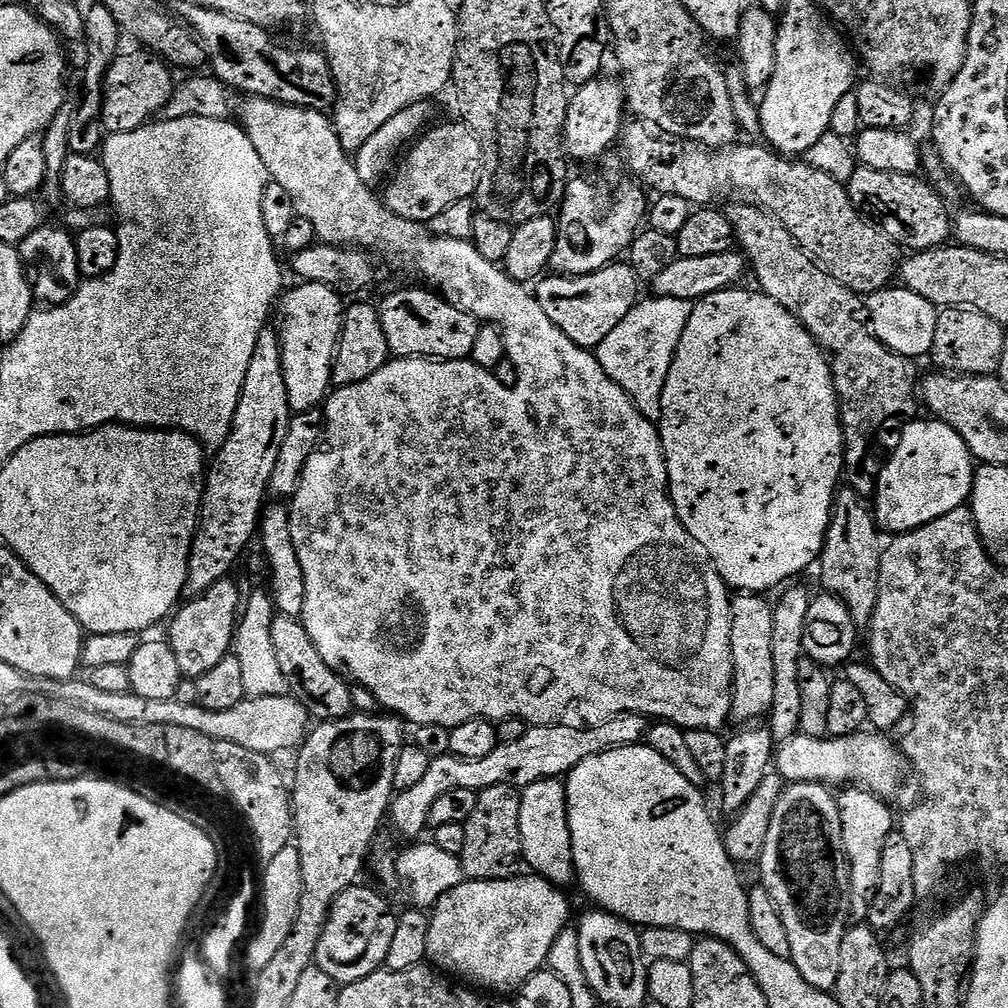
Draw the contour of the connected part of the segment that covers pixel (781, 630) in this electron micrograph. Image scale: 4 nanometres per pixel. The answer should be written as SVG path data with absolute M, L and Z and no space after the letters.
M796 586L785 587L779 593L780 601L775 601L772 610L774 638L770 638L770 647L774 654L774 702L772 711L766 717L766 727L771 730L772 739L777 745L797 736L802 722L802 693L798 686L798 662L805 659L806 614L810 610L812 596L804 588L792 587Z

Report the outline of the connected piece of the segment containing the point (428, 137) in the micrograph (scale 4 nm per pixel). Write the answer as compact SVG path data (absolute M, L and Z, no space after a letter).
M455 123L429 127L407 149L406 155L391 173L392 181L388 189L382 192L385 206L394 214L407 220L430 222L438 218L442 210L475 197L480 172L484 168L482 146L480 139L470 131L467 124Z

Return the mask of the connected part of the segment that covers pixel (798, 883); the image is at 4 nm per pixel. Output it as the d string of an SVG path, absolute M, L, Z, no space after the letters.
M789 783L778 806L774 818L770 818L770 834L766 834L766 846L758 861L762 887L770 890L770 898L782 914L786 935L790 938L791 962L814 986L823 992L832 992L838 982L838 966L842 962L842 938L850 927L852 899L850 898L850 874L848 859L842 842L842 818L840 802L833 789L826 784Z

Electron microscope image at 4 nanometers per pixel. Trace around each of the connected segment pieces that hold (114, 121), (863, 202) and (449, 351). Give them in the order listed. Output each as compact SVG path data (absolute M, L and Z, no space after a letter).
M147 50L125 51L104 75L104 90L100 102L100 118L104 122L105 133L138 130L144 124L155 121L163 113L166 102L174 87L173 69L159 56Z
M858 166L846 181L846 187L853 206L909 253L945 247L953 235L954 216L948 213L949 205L919 175L890 174Z
M408 288L405 292L392 292L384 301L379 301L382 330L386 330L389 353L396 358L469 359L481 321L476 321L467 307L457 306L435 291L427 291Z

